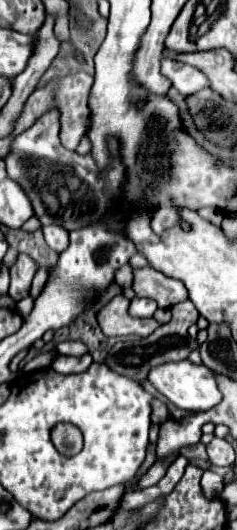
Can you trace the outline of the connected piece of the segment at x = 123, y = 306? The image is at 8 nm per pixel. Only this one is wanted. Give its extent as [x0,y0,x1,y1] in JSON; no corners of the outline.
[97,295,159,337]

